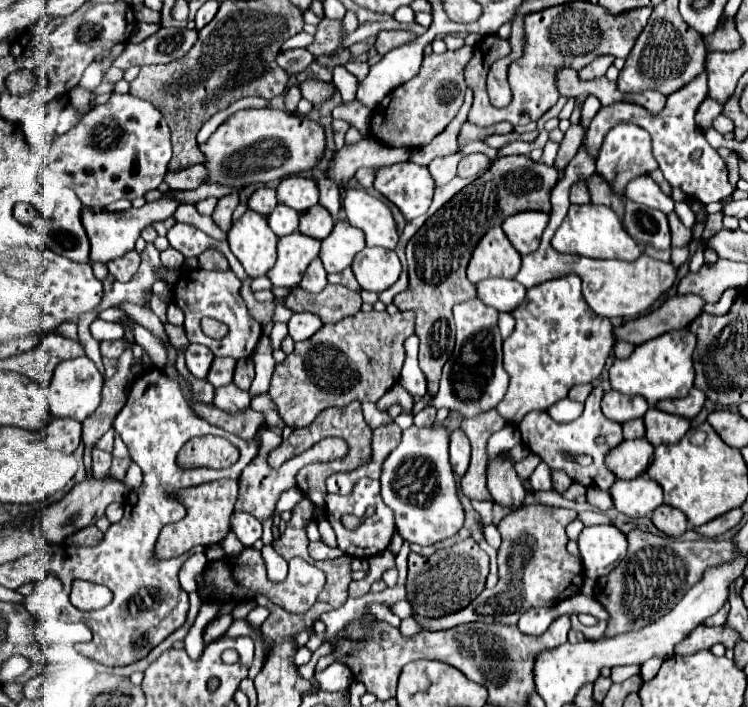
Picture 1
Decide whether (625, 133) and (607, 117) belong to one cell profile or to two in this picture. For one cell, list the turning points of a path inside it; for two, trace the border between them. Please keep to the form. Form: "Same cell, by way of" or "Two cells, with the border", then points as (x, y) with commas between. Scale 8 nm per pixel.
Two cells, with the border (595, 157), (597, 157), (600, 151), (604, 136), (614, 126), (627, 122), (641, 126), (648, 132), (655, 160)

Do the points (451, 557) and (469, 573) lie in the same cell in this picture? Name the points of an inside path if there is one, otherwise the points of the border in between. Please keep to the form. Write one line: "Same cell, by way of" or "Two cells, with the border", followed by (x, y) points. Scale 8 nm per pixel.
Same cell, by way of (461, 563)

